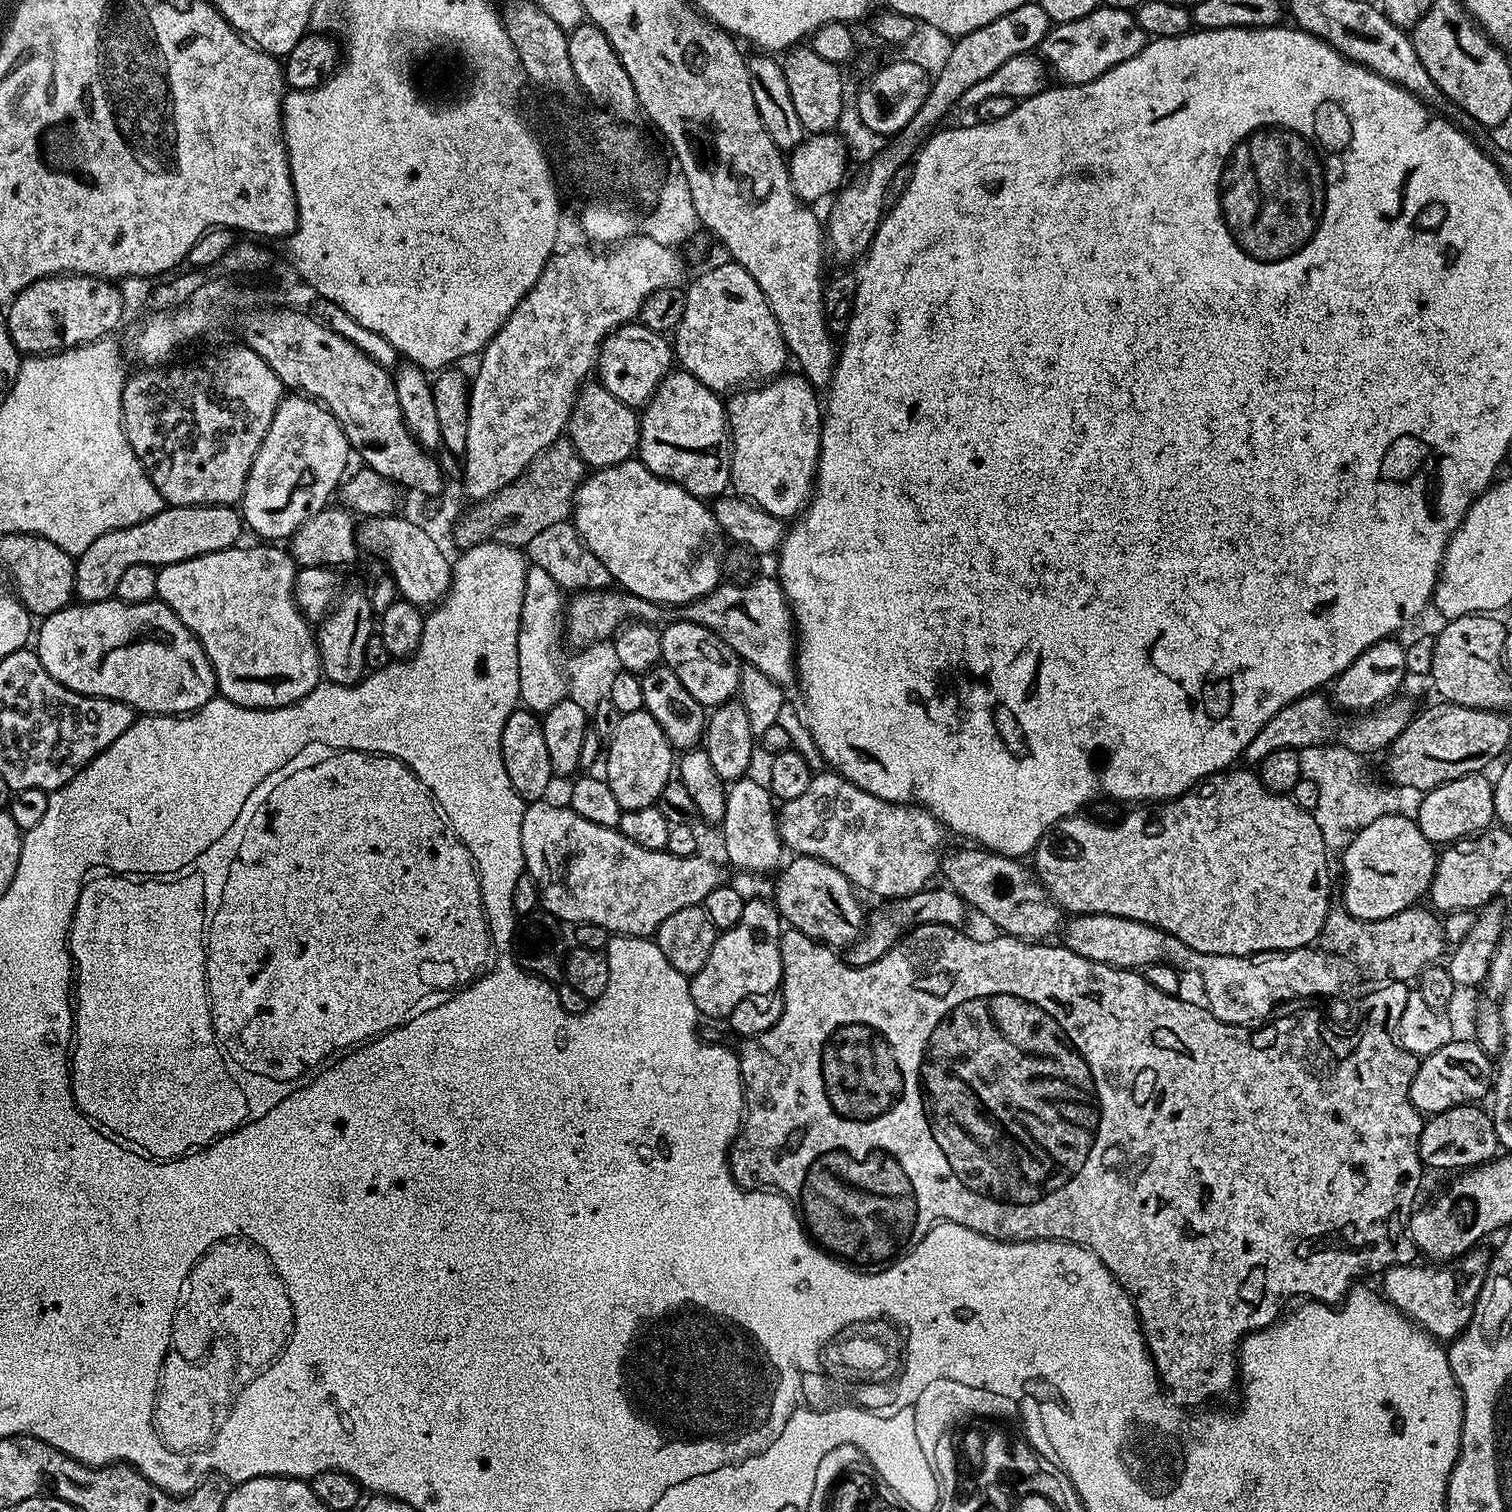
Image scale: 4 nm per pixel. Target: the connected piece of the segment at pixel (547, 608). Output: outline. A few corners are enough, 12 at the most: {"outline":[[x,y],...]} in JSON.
{"outline":[[529,565],[519,620],[521,703],[564,700],[564,596]]}

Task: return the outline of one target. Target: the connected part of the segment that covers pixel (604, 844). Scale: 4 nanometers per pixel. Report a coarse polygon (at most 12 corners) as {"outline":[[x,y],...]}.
{"outline":[[547,799],[524,867],[568,926],[651,937],[722,882]]}

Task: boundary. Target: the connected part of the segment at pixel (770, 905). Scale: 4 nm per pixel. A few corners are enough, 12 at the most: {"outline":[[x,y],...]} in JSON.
{"outline":[[745,899],[688,981],[701,1017],[723,1021],[781,987],[780,912]]}

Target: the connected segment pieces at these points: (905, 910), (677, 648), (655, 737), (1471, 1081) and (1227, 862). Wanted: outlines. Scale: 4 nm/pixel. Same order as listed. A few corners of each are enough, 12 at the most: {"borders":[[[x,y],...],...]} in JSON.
{"borders":[[[929,886],[880,908],[847,949],[869,964],[919,924],[965,927],[964,899]],[[663,625],[660,658],[708,710],[740,690],[740,657],[706,626]],[[649,712],[607,741],[606,779],[625,812],[655,805],[674,749]],[[1453,1038],[1420,1060],[1410,1102],[1445,1112],[1489,1095],[1493,1061]],[[1255,771],[1034,849],[1065,913],[1315,945],[1330,848]]]}

